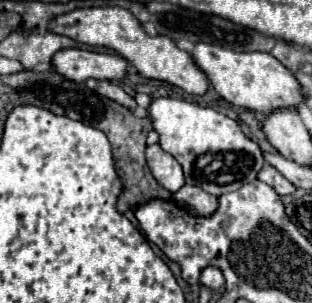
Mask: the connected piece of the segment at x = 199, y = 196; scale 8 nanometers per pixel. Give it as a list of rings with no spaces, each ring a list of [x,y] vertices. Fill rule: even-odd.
[[[184,186],[184,188],[180,188],[180,192],[172,194],[172,198],[176,202],[180,202],[182,206],[186,206],[192,214],[204,216],[204,218],[212,216],[216,212],[216,208],[218,208],[218,198],[208,194],[208,192],[204,192],[202,188]]]

